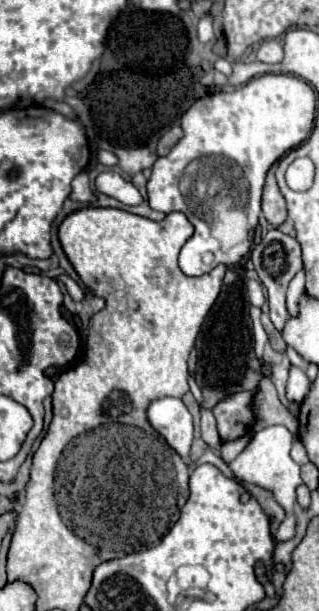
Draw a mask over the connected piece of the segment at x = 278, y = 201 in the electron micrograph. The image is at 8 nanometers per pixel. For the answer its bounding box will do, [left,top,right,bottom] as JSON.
[262,166,288,226]

